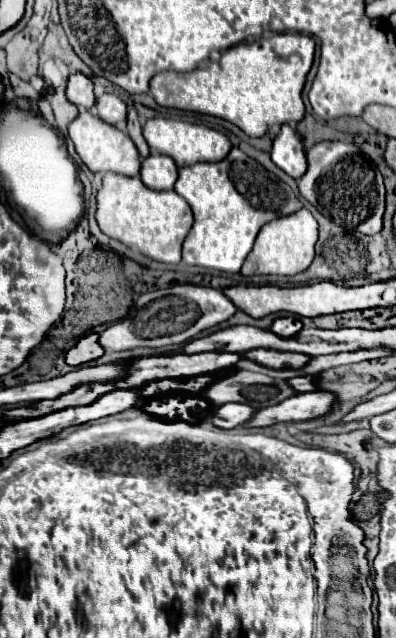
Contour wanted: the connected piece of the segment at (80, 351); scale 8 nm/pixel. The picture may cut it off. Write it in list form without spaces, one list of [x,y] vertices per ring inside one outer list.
[[[87,334],[83,336],[67,354],[65,354],[65,362],[69,366],[81,366],[81,364],[87,364],[91,360],[97,360],[103,356],[103,348],[99,346],[97,342],[97,334]]]

